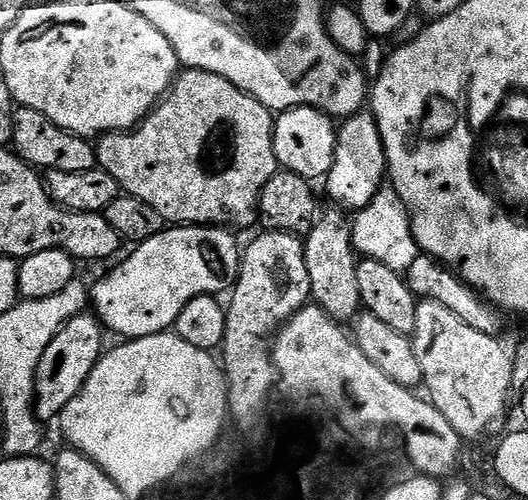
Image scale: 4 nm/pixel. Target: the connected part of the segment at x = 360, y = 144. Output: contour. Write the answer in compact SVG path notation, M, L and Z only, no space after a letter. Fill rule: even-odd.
M360 111L346 118L338 126L335 138L337 147L333 155L333 167L325 178L327 193L335 200L332 202L338 208L344 211L358 211L368 205L373 195L377 195L387 177L387 156L374 113Z

